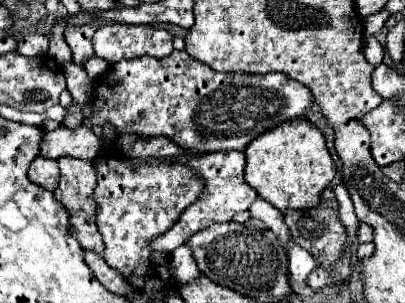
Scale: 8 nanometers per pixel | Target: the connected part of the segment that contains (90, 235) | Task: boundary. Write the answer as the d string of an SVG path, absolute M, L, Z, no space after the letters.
M60 157L58 163L60 163L60 185L54 191L54 197L64 205L64 209L70 215L70 233L82 245L82 249L94 249L96 253L102 255L104 243L102 243L102 237L100 237L98 227L94 223L96 205L94 205L94 201L90 197L94 187L96 187L96 169L94 169L92 163L72 159L72 157Z

